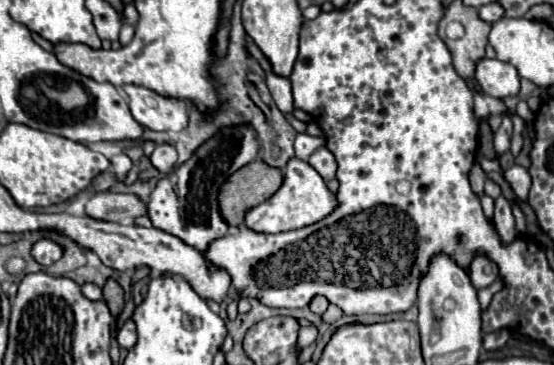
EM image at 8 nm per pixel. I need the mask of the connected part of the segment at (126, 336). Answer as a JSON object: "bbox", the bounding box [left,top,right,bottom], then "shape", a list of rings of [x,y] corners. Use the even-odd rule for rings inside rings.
{"bbox":[117,319,137,349],"shape":[[[127,319],[127,321],[123,323],[123,327],[119,329],[119,333],[117,333],[117,343],[119,343],[119,347],[131,349],[131,347],[135,345],[135,341],[137,341],[137,333],[135,333],[135,323],[133,323],[131,319]]]}

